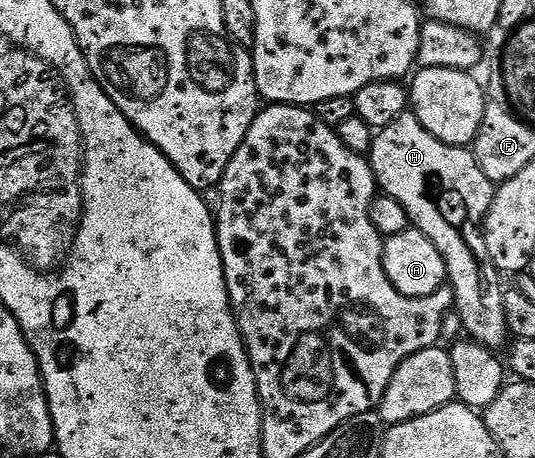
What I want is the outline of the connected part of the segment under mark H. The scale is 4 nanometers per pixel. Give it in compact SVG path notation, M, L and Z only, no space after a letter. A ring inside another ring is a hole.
M405 114L376 131L369 163L382 195L397 198L405 206L408 221L437 246L446 262L447 284L455 291L454 311L459 313L464 333L486 348L506 349L505 285L485 250L482 229L496 185L481 174L474 151L439 141L414 114Z

